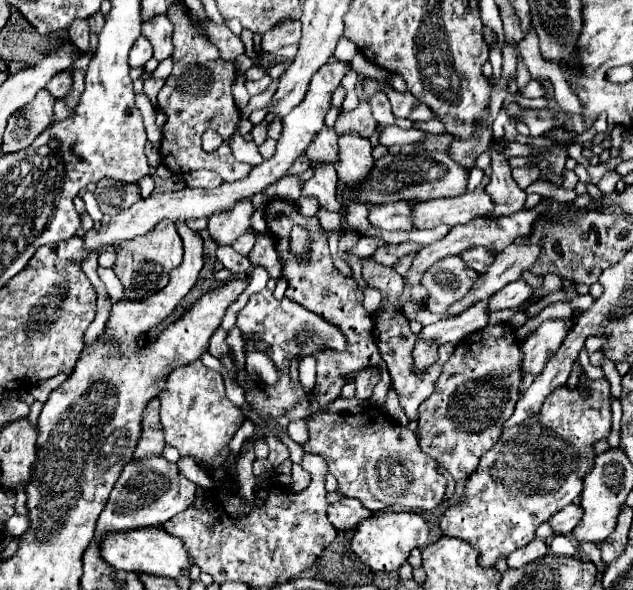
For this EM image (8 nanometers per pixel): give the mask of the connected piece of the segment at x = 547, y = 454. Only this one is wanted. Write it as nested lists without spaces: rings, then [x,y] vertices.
[[[588,380],[586,390],[588,394],[584,394],[584,390],[580,388],[570,390],[568,386],[560,386],[548,396],[536,416],[530,416],[528,420],[524,420],[524,424],[516,424],[514,428],[504,430],[500,440],[496,442],[496,448],[482,456],[476,472],[468,478],[462,500],[446,508],[440,520],[442,534],[468,540],[474,548],[478,548],[482,566],[494,566],[496,560],[506,558],[516,548],[528,544],[542,522],[546,522],[550,516],[554,516],[558,510],[572,504],[580,496],[582,482],[594,466],[594,444],[608,438],[612,424],[608,380]]]

